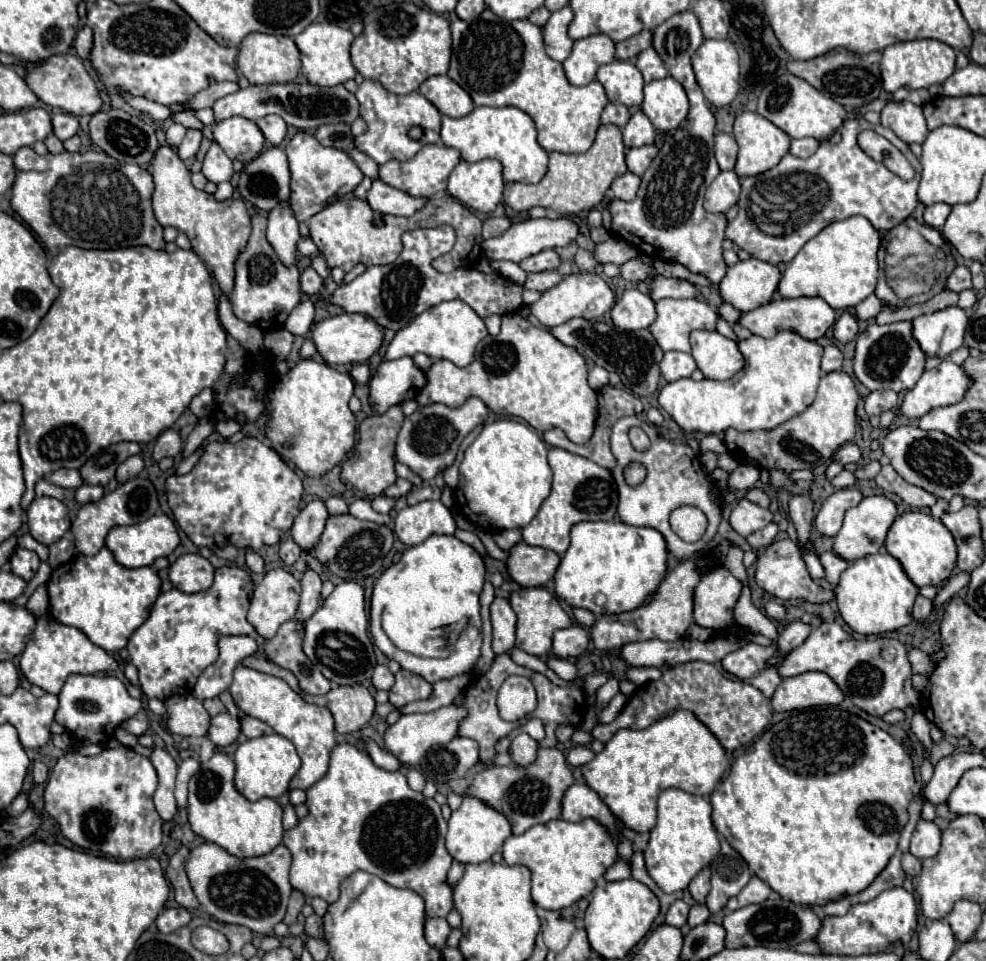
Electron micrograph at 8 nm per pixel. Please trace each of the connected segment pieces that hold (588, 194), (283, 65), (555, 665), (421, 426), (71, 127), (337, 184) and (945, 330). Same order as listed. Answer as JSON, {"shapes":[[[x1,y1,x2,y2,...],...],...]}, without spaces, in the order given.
{"shapes":[[[601,125,595,137,595,143,589,151,579,155,565,155,565,153,549,153,549,169,545,177,537,185,527,183,507,183,503,197,505,201,515,201,517,211,527,211,531,207,547,207,559,215,577,215,583,211,591,211,599,205,605,197,605,191,627,171,625,165,627,147,621,141,621,129,613,125]],[[251,33,247,35,237,53,237,69,249,79,251,85,261,83,289,83,297,77,301,67,299,49,291,37,285,35,265,35,265,33]],[[547,657,545,663,547,663,547,667,549,667,551,671,555,671,557,677,561,677,563,681,571,681,573,677,577,677,577,669,575,669,575,665,573,665,571,661,567,661,567,659]],[[471,397,465,405,457,409,451,409,445,405,419,407,413,415,405,417,403,421,403,427,397,437,395,455,403,465,407,465,413,473,417,473,423,481,429,481,437,473,453,465,457,455,457,445,463,441,467,433,471,433,479,423,485,421,487,413,489,413,487,405,477,397]],[[57,113,57,115,53,115,51,121,53,121,53,133,55,133,61,141,77,135,77,131,79,131,79,119,77,119,75,115]],[[299,131,285,147,291,169,291,209,299,223,309,221,315,213,323,211,331,199,351,193,363,179,357,163,341,149,323,147,311,133]],[[949,307,931,315,911,319,911,333,927,357,947,359,963,345,967,315,959,307]]]}

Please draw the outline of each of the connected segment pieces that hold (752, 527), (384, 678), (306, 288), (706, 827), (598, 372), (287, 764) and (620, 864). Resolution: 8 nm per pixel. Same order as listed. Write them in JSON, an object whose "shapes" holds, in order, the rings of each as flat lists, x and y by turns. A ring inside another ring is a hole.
{"shapes":[[[741,499,735,505,735,509,729,517,729,523,739,535,747,537,757,529,763,529,767,523,771,523,771,519,773,519,773,515,769,509,763,509,755,503,751,503,749,499]],[[377,665,373,671,373,687,375,689,385,689,389,691,389,687,393,687,393,673,389,671,387,665]],[[307,267,301,273,301,291,307,295,317,295,323,289,323,279,317,275,317,271,313,267]],[[665,789,657,799,657,825,645,849,645,865,651,879,665,893,687,889,689,881,719,853,717,831,711,821,711,803,681,789]],[[591,367,591,371,589,371,589,385,597,391,597,389,601,389,601,387,605,387,607,383,609,383,609,373,603,369,603,367]],[[271,733,271,735,261,735,257,739,247,739,241,743,235,751,235,789,249,801,257,801,261,797,279,797,289,789,289,781,295,777,299,771,299,755,295,751,295,745,285,739,283,735]],[[619,859,617,863,613,863,607,871,605,871,605,881,621,881,621,879,629,879,631,877,631,865,623,859]]]}

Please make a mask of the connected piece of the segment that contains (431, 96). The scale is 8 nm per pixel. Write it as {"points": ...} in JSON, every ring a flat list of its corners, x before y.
{"points":[[447,75,425,79,419,87,419,93,447,117,465,117,475,107,471,97]]}

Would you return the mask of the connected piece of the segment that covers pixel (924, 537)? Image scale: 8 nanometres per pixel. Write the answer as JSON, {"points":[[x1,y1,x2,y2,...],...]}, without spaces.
{"points":[[909,511,899,515,887,531,885,547,889,555,893,555,901,563,907,577,917,587,943,585,951,577,957,563,957,547,953,543,953,535,949,535,949,529,939,519,933,519,931,515,921,511]]}

